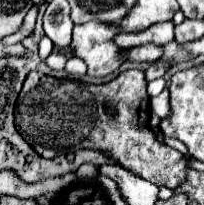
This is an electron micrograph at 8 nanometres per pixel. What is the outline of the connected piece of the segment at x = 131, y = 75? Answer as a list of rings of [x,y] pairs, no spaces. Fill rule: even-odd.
[[[140,69],[124,71],[116,79],[102,85],[84,81],[56,81],[52,77],[42,77],[38,71],[30,71],[20,91],[16,129],[24,141],[44,159],[54,159],[56,155],[66,155],[78,149],[94,149],[104,153],[116,165],[158,187],[176,189],[186,179],[188,163],[182,153],[162,145],[156,139],[156,133],[148,127],[150,97],[146,93],[146,85],[148,81]],[[106,101],[114,105],[116,115],[106,113]]]

